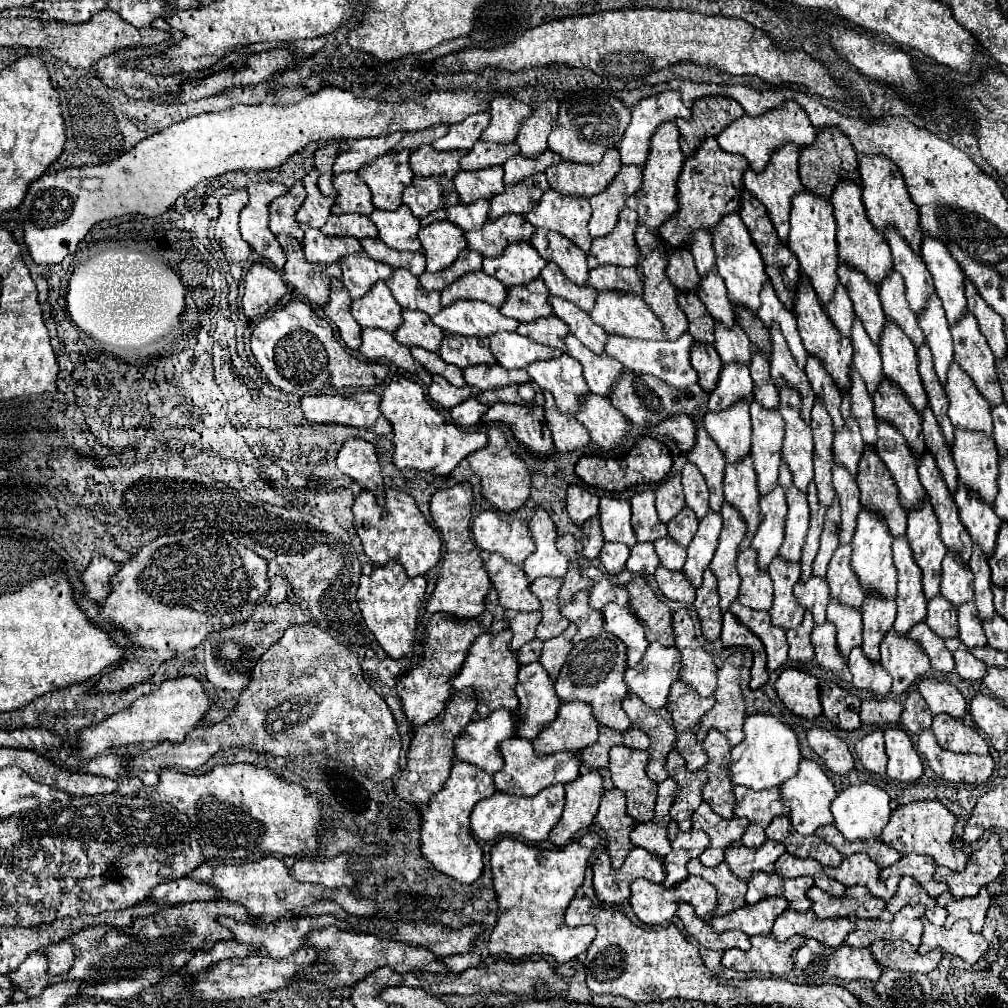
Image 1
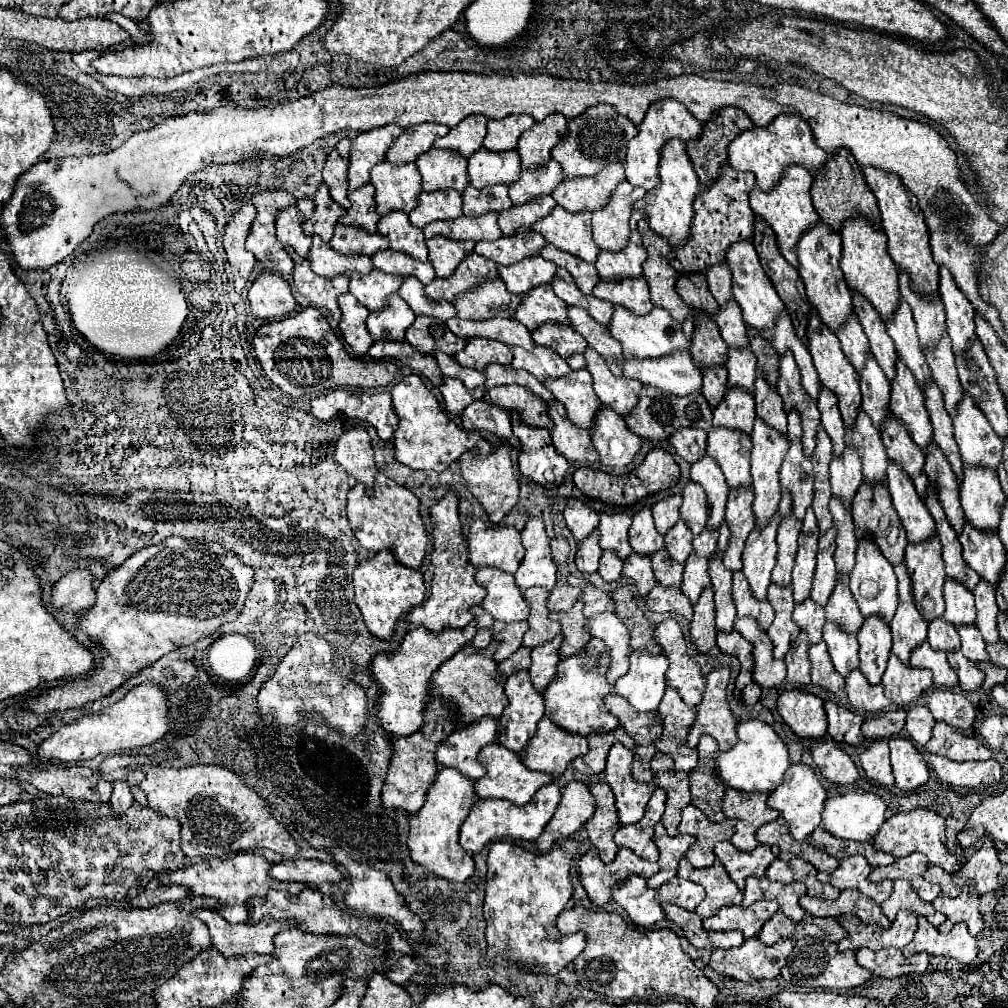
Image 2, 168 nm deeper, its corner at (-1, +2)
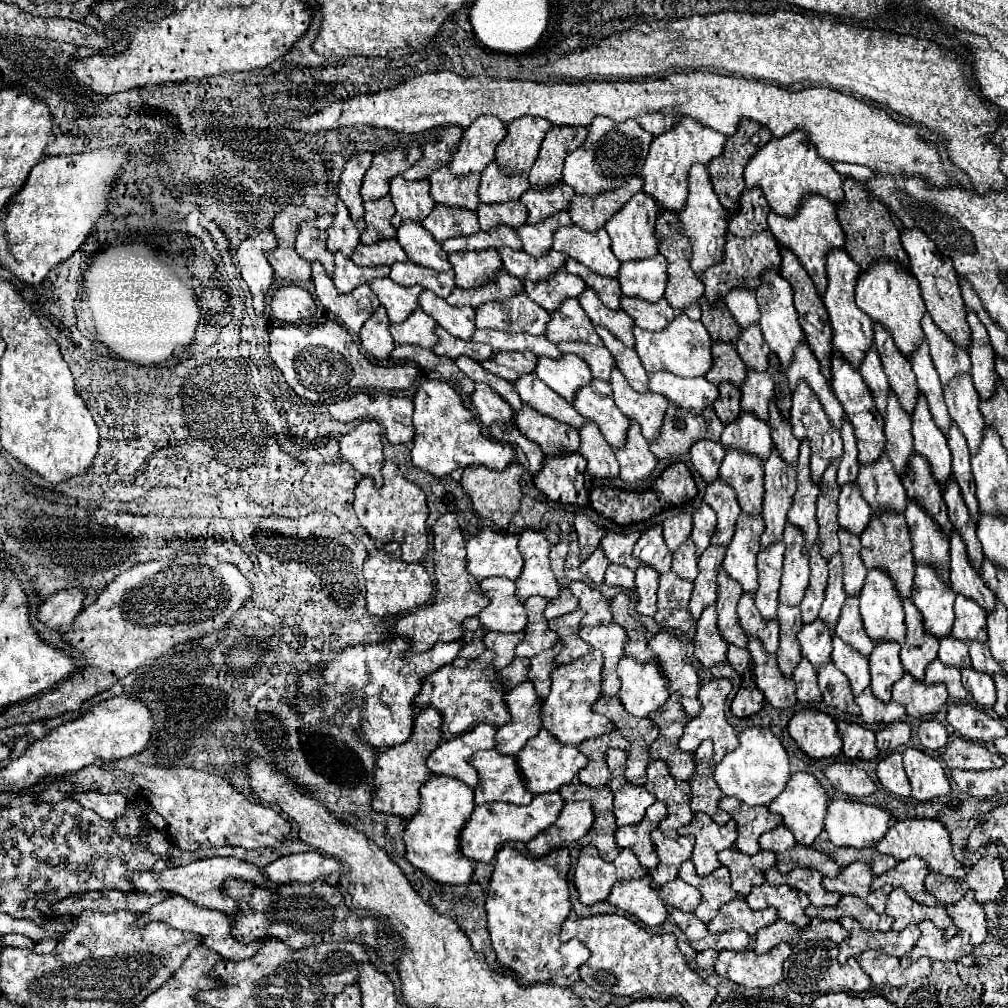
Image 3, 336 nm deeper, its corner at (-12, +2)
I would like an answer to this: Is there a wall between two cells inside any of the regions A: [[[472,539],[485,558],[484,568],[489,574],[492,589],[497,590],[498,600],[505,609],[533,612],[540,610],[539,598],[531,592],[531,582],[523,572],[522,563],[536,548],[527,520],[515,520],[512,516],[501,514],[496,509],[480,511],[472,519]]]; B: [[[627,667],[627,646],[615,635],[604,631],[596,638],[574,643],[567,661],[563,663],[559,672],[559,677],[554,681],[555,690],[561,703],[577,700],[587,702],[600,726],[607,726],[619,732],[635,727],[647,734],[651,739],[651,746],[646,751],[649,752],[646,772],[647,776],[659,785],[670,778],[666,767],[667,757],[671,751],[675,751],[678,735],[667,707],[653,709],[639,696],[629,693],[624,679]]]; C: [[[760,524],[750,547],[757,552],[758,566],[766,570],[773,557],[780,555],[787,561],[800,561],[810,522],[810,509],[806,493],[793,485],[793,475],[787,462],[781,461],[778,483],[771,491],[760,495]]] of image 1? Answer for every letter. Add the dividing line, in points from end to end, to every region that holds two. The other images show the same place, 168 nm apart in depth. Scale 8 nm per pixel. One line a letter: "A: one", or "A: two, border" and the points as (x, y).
A: two, border (486, 554), (490, 552), (501, 553), (510, 561), (521, 565)
B: two, border (630, 693), (622, 700), (621, 707), (632, 726)
C: two, border (778, 483), (783, 490), (787, 507), (783, 522), (783, 539), (779, 546), (778, 554)

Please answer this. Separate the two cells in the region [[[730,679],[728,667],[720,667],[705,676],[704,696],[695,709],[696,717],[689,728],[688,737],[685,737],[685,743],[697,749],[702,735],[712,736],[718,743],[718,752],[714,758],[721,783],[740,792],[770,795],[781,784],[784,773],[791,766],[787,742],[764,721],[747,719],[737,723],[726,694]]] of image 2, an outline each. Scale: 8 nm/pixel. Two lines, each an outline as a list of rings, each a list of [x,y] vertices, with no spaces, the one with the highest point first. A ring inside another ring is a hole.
[[[720,667],[705,676],[702,701],[695,709],[696,717],[689,728],[685,743],[697,749],[702,735],[710,735],[718,743],[718,751],[726,751],[737,743],[737,720],[730,710],[727,687],[731,679],[730,669]]]
[[[747,719],[737,723],[737,743],[726,751],[718,751],[714,758],[716,759],[717,771],[722,784],[727,788],[732,788],[740,792],[763,793],[770,795],[775,788],[783,781],[784,773],[791,766],[791,760],[787,749],[787,742],[774,729],[757,719]]]

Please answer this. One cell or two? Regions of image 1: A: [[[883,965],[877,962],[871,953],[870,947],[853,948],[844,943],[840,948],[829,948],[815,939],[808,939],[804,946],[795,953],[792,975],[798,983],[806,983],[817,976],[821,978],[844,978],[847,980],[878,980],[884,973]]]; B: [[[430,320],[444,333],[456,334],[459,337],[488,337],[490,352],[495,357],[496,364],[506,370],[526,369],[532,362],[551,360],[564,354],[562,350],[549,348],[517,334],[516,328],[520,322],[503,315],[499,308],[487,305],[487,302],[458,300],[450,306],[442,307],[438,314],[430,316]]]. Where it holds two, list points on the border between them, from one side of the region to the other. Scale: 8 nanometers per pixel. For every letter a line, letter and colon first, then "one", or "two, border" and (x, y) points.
A: one
B: two, border (515, 331), (493, 332), (488, 337)

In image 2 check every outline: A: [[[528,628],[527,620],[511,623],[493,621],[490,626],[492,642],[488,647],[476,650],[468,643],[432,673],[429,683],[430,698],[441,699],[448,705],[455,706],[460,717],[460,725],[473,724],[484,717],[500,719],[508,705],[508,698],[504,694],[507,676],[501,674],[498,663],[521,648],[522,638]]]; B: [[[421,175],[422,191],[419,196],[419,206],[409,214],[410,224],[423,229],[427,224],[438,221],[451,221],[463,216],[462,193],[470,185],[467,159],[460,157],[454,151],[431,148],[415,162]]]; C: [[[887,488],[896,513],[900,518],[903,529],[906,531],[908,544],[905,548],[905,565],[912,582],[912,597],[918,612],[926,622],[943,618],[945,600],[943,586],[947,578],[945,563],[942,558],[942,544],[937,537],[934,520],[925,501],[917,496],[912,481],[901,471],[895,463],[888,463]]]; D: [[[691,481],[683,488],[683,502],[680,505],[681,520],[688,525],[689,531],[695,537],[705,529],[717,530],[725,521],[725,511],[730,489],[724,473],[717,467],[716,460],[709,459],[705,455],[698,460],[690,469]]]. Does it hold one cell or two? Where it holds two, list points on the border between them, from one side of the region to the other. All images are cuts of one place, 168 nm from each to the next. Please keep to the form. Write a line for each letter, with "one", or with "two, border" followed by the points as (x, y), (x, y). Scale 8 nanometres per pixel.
A: two, border (492, 639), (496, 641), (492, 658), (497, 663)
B: two, border (423, 191), (435, 191), (450, 187), (461, 193)
C: two, border (936, 535), (923, 542), (908, 543)
D: two, border (691, 481), (697, 483), (705, 495), (707, 506), (705, 528)

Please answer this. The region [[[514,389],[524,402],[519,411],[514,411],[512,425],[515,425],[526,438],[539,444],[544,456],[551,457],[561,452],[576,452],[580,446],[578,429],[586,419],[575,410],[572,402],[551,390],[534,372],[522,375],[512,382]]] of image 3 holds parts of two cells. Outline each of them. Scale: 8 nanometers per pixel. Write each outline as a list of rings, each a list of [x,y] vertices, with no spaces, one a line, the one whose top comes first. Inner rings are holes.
[[[534,372],[522,375],[512,384],[520,400],[535,408],[536,412],[569,424],[575,429],[583,427],[583,423],[586,422],[586,419],[575,410],[572,402],[564,400],[561,395],[551,390]]]
[[[529,404],[514,411],[512,425],[526,438],[539,444],[544,456],[551,457],[561,452],[576,452],[580,446],[578,429],[536,412]]]

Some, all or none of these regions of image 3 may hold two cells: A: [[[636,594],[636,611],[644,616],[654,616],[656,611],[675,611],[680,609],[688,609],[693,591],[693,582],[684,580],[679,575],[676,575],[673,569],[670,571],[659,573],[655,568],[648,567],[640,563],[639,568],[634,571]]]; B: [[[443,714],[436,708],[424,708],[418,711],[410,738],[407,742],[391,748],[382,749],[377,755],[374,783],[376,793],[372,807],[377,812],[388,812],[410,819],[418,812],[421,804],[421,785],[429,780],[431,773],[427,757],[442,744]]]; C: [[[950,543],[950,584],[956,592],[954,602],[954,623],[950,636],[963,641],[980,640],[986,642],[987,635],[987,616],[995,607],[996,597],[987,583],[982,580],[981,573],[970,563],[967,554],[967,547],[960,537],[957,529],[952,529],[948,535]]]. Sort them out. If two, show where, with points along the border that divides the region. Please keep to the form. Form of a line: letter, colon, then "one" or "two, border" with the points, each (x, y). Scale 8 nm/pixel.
A: two, border (661, 573), (657, 583), (657, 601), (655, 604), (659, 609)
B: one
C: two, border (956, 594), (962, 593), (972, 599), (987, 613)

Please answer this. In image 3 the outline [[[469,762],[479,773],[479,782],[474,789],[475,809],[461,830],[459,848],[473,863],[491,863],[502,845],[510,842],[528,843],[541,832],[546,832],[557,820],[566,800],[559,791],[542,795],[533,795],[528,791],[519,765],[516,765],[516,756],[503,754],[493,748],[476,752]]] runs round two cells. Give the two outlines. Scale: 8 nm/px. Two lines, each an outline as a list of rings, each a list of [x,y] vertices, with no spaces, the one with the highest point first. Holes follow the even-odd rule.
[[[493,748],[476,752],[469,762],[479,773],[479,782],[474,789],[475,805],[486,802],[527,805],[533,800],[533,792],[528,791],[519,765],[516,765],[516,756]]]
[[[557,791],[534,795],[531,803],[527,805],[507,802],[486,802],[475,805],[467,824],[461,830],[460,851],[473,863],[491,863],[502,845],[510,842],[528,843],[541,832],[546,832],[547,828],[557,820],[565,803],[566,800]]]

